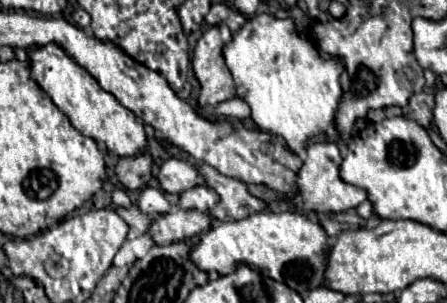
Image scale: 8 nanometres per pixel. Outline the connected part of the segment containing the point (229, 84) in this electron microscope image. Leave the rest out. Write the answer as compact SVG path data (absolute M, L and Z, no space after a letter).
M226 25L210 27L198 41L192 57L194 73L200 81L200 105L218 105L236 97L236 85L230 69L224 63L222 47L232 39Z

